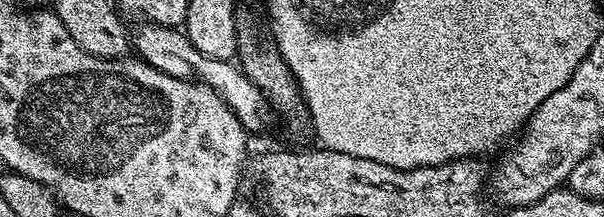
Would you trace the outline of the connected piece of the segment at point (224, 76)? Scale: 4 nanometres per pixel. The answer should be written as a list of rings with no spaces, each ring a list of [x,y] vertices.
[[[146,23],[138,32],[133,32],[132,47],[137,58],[144,59],[148,65],[160,69],[160,73],[168,73],[177,79],[208,84],[213,91],[220,93],[220,97],[232,109],[232,113],[236,113],[238,120],[246,126],[247,132],[254,133],[260,130],[269,119],[272,119],[262,90],[242,72],[241,66],[228,59],[213,59],[200,53],[200,49],[196,49],[192,41],[188,41],[185,30]]]

